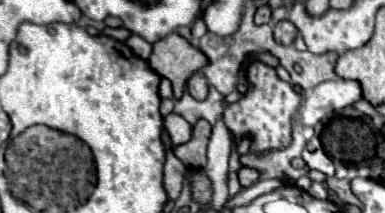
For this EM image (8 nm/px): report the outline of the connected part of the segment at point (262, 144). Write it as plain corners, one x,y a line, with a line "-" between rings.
252,61
248,65
246,81
248,81
248,91
242,95
242,99
230,103
224,109
224,123
234,135
234,141
240,143
244,137
248,137
250,151
256,157
288,147
292,143
292,119
298,115
302,95
290,83
278,79
276,69
268,67
262,61

